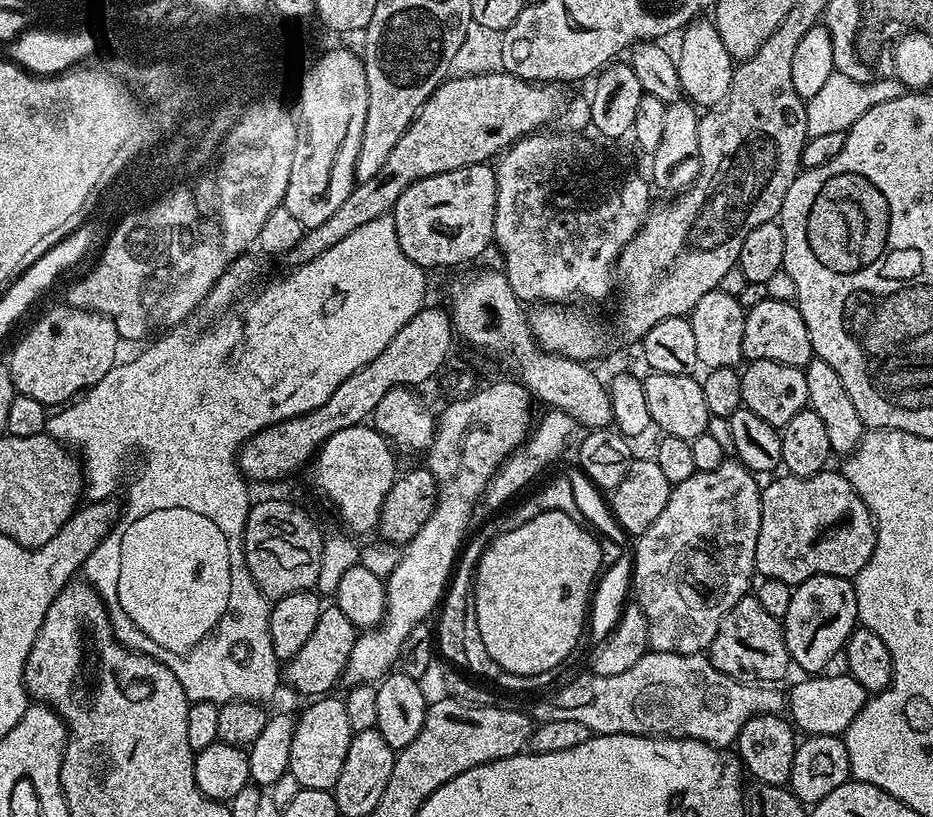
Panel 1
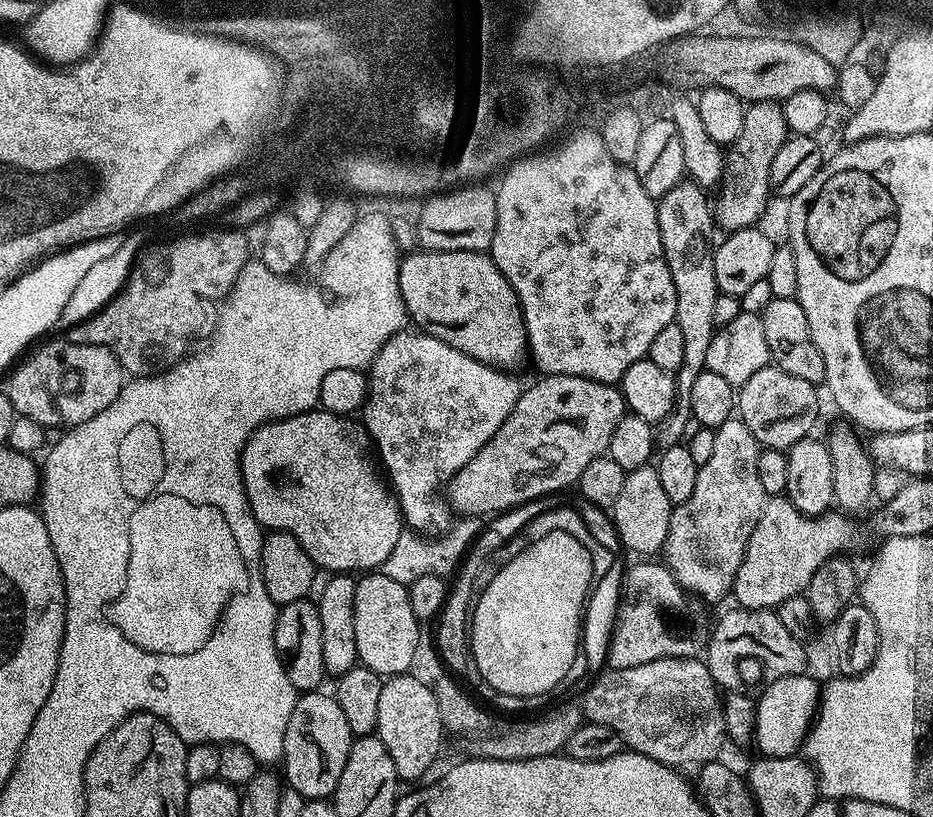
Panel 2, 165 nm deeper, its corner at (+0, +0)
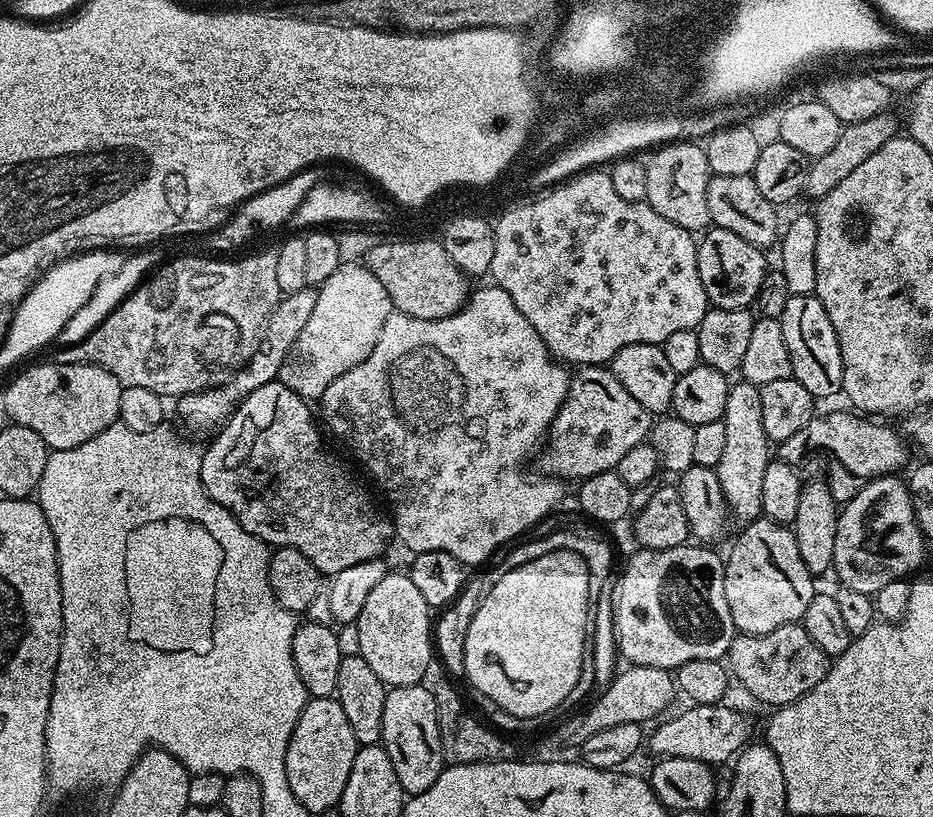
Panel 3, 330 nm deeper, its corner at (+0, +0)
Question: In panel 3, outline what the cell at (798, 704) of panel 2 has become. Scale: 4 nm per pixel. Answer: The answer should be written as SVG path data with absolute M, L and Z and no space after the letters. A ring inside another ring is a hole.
M727 703L692 704L685 712L677 716L669 715L663 722L657 723L656 729L650 732L646 748L653 752L653 757L677 756L694 758L709 766L724 764L733 759L740 749L749 743L748 720L740 712L727 708ZM672 716L672 717L671 717ZM669 719L669 720L668 720ZM668 720L668 721L667 721ZM660 724L660 725L659 725Z

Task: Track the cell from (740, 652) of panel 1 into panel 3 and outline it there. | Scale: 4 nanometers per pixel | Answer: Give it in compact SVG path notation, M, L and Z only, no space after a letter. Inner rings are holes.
M797 622L778 626L778 630L770 630L770 634L746 636L738 634L732 639L728 648L726 663L731 675L740 679L740 684L756 700L771 706L793 704L802 698L822 678L826 678L830 667L830 658L806 634L803 623Z

